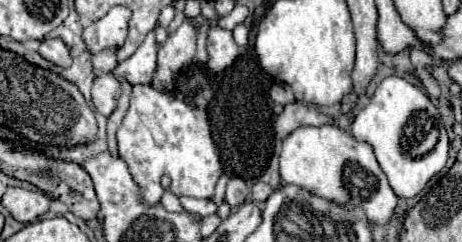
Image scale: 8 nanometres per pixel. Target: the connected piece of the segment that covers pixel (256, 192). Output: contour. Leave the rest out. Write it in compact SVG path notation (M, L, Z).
M257 182L257 184L251 188L251 198L253 198L255 202L265 202L265 200L269 198L271 192L273 192L273 188L271 188L269 184L265 184L265 182Z

